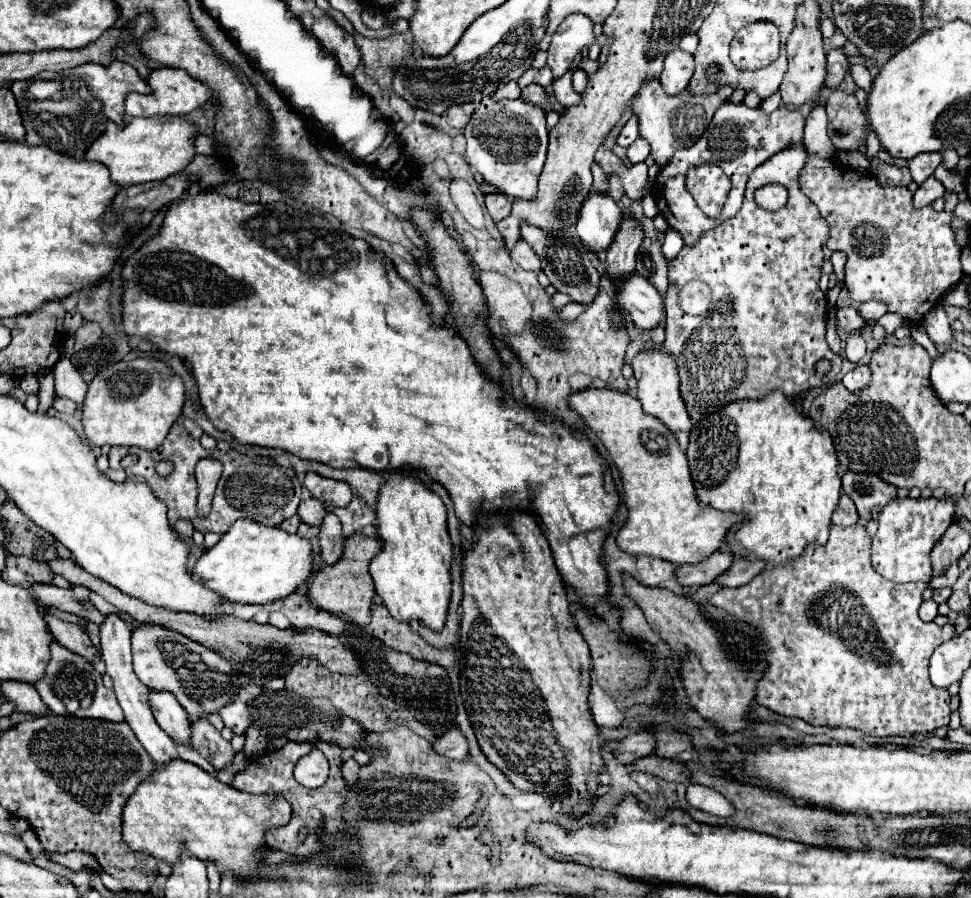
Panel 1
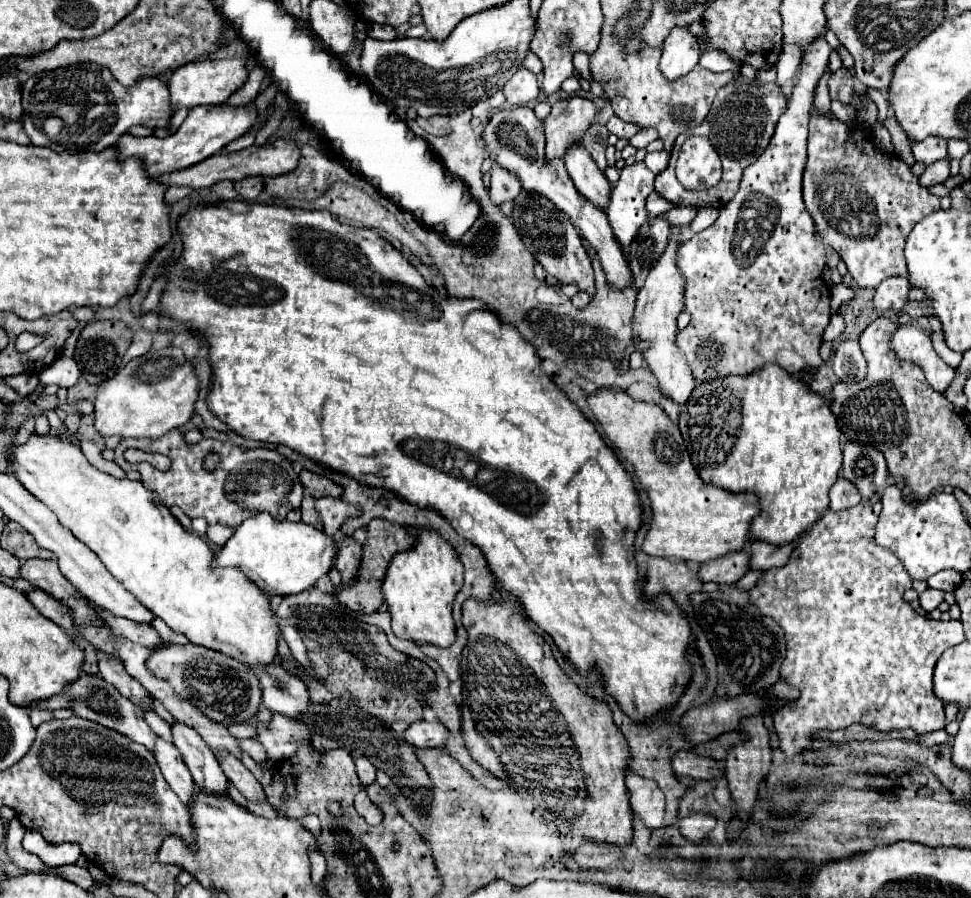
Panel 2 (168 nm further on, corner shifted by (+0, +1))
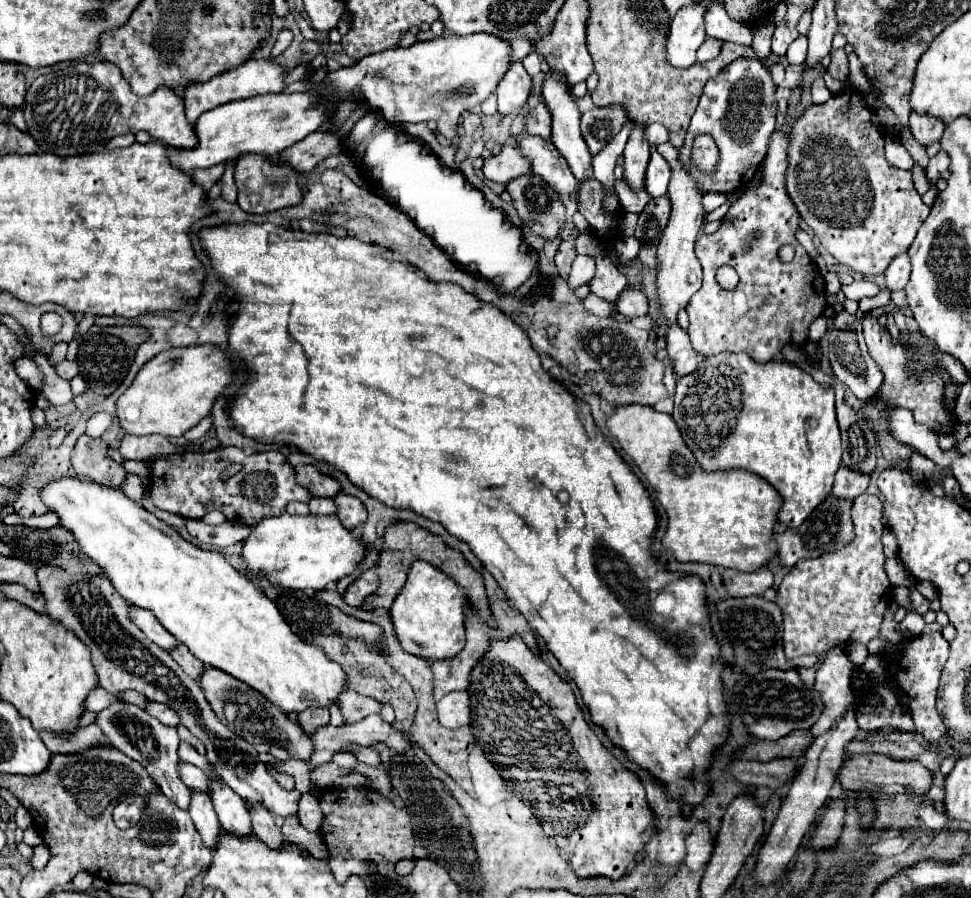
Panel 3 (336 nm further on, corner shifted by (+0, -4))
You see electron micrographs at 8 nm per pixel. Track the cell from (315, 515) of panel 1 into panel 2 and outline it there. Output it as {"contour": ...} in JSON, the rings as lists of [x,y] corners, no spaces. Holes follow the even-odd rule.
{"contour":[[[333,497],[317,499],[315,507],[323,519],[323,529],[329,535],[335,535],[341,529],[343,521],[351,517],[359,517],[359,509],[355,509],[355,505],[347,505],[341,499],[333,499]]]}

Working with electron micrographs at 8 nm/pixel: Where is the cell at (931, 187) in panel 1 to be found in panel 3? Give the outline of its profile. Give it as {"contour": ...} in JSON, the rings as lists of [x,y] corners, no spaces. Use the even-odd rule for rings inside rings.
{"contour":[[[941,150],[935,158],[929,160],[929,166],[927,166],[927,180],[931,182],[931,186],[935,186],[941,174],[947,170],[949,170],[949,156]]]}

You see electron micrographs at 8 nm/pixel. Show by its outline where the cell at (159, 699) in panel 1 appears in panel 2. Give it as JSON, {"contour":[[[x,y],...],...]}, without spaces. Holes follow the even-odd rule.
{"contour":[[[175,723],[171,731],[173,731],[173,743],[179,749],[185,765],[189,767],[197,787],[201,787],[207,793],[227,797],[229,781],[215,753],[211,753],[211,749],[203,743],[203,739],[191,727],[183,723]]]}

